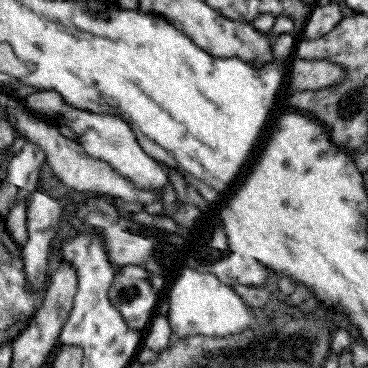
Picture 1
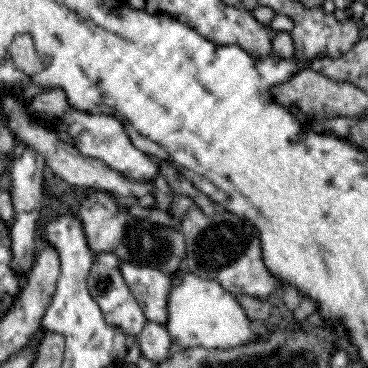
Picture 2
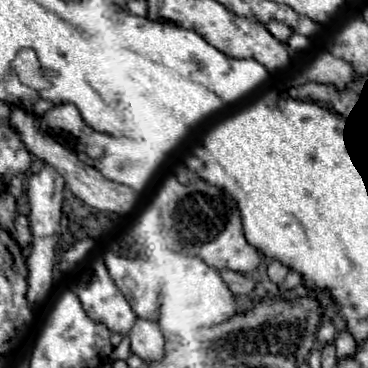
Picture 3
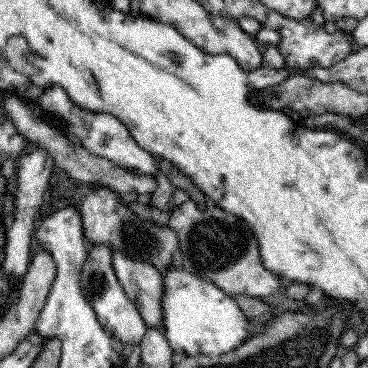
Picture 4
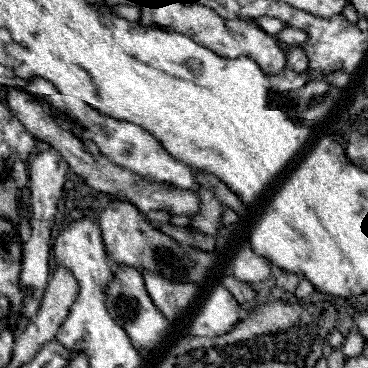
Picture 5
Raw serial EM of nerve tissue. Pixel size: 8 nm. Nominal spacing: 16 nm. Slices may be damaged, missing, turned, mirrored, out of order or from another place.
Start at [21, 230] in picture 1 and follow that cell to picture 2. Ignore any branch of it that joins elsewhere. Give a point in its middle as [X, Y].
[4, 204]

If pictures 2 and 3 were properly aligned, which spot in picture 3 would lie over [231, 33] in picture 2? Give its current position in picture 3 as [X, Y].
[244, 44]

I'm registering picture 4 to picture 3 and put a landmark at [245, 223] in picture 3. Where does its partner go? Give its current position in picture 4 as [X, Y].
[262, 252]

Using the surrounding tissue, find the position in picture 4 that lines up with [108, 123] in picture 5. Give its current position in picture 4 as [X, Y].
[87, 117]

